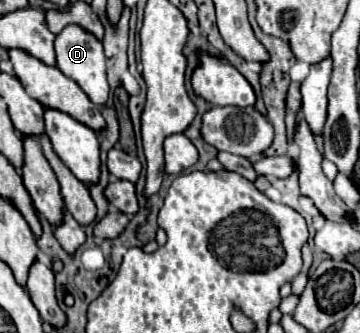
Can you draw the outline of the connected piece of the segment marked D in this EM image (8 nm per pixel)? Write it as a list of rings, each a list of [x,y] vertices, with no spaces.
[[[77,24],[65,26],[57,36],[55,36],[55,54],[57,54],[57,68],[75,80],[83,92],[97,104],[103,106],[109,94],[109,84],[107,84],[107,74],[105,74],[105,54],[103,54],[103,42],[87,32],[85,28]]]

